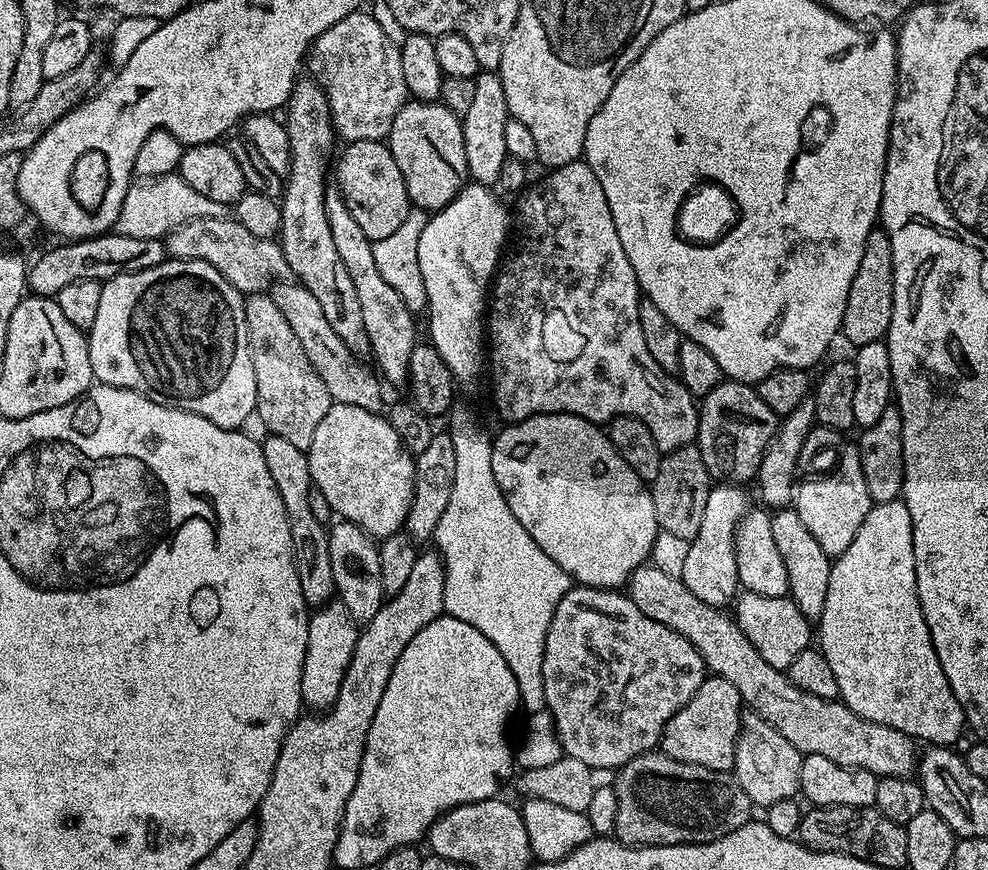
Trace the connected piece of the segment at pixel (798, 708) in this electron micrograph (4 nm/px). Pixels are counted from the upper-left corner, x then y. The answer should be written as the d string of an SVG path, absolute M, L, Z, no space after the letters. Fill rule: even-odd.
M645 562L632 571L626 585L626 595L634 602L634 606L638 606L638 610L642 610L642 614L646 614L646 618L654 618L654 622L662 622L662 626L670 626L670 630L682 634L682 638L691 642L703 658L705 669L711 675L726 678L726 682L730 682L730 686L738 690L741 701L766 722L770 722L770 726L774 726L774 730L778 730L778 734L782 734L782 738L786 738L786 742L790 742L790 746L794 746L804 756L822 754L822 758L830 758L830 762L838 762L838 766L870 770L870 774L878 778L913 775L918 764L918 748L912 737L854 714L839 699L814 698L814 694L798 690L798 686L790 682L787 671L770 666L770 662L766 662L766 658L762 658L762 654L754 650L750 638L742 634L735 619L729 613L727 616L727 611L702 602L702 598L698 598L684 585L679 575L662 570L651 562Z

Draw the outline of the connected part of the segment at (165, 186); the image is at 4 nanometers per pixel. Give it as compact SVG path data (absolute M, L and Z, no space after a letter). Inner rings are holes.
M179 174L159 176L153 180L140 178L128 187L120 217L116 220L115 231L130 238L158 240L185 224L187 220L203 216L222 216L225 212L225 205L198 194L194 186L186 186L186 182Z

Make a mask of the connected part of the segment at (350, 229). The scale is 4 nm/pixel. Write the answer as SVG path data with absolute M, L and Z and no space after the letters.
M328 186L324 189L324 205L326 218L330 222L330 235L334 238L334 246L346 266L346 274L350 274L350 282L354 282L354 290L358 293L358 306L362 306L362 323L366 326L370 356L376 359L375 367L385 381L388 380L396 388L403 389L408 383L408 367L410 354L414 354L418 337L416 337L417 317L398 298L398 292L382 274L378 274L378 266L374 263L374 243L354 222L354 214L350 214L350 206L342 198L339 188Z

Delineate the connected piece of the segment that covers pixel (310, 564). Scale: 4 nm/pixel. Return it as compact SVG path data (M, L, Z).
M271 434L265 437L260 445L262 458L266 458L270 478L274 478L274 486L278 486L278 495L282 498L282 506L286 506L286 518L290 522L294 570L298 570L302 598L309 606L323 606L336 596L334 566L330 566L328 528L322 522L318 522L318 518L314 518L314 513L310 510L310 490L314 485L307 451L291 445L286 438L278 438Z

